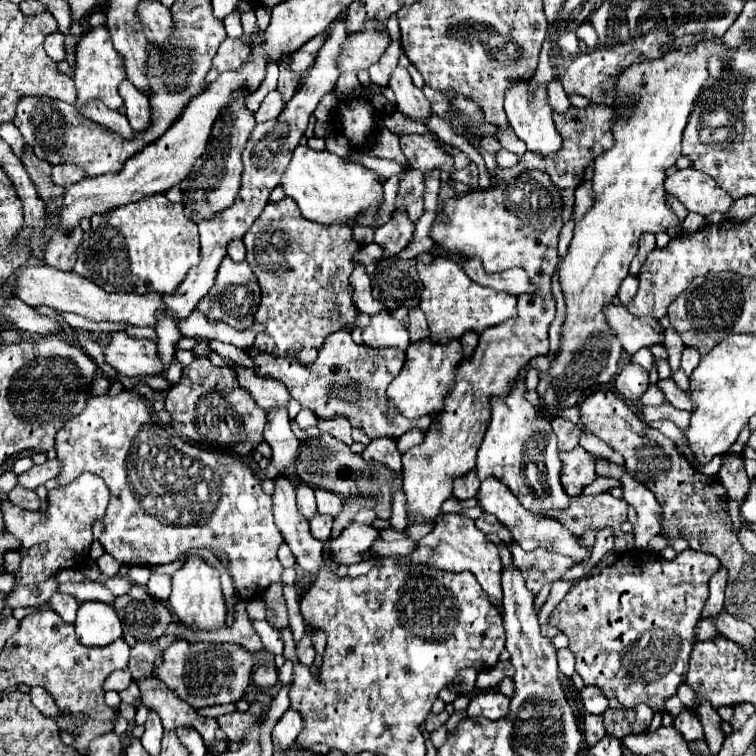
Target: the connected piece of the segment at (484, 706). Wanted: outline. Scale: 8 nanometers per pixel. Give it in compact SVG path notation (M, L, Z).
M484 690L472 696L470 706L466 710L468 716L486 716L490 720L500 720L508 714L510 698L500 694L498 690Z

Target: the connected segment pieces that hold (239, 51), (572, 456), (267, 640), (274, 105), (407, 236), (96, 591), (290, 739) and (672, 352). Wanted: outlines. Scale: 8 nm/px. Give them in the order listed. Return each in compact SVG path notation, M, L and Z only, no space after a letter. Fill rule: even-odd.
M226 38L222 42L222 46L218 48L218 54L214 56L214 68L218 72L236 70L236 68L240 68L242 62L248 60L250 52L252 50L248 46L244 46L238 38Z
M576 446L572 452L560 454L560 460L562 460L560 482L564 486L564 492L568 496L580 496L582 490L596 478L592 456L584 448Z
M264 620L253 622L252 626L260 636L264 648L272 654L282 654L284 650L284 642L282 642L282 634L277 630L272 630L268 622Z
M272 90L268 92L268 96L264 98L262 106L258 108L258 112L254 114L256 122L266 122L266 120L272 120L276 118L280 112L282 112L284 104L282 104L282 98L280 98L280 92L278 90Z
M404 210L392 214L390 222L384 224L382 228L378 228L376 236L374 236L374 242L378 246L382 246L382 250L384 250L380 260L396 258L404 250L404 246L408 246L408 242L412 240L412 234L414 234L414 226L408 220L408 216L404 214Z
M82 580L82 582L66 582L60 584L58 592L66 592L72 594L76 600L84 602L84 600L100 600L104 604L112 604L116 600L116 596L100 582L92 582L92 580Z
M288 708L284 712L284 716L278 720L278 724L274 726L274 732L272 732L274 746L290 748L296 742L296 736L302 730L302 726L304 726L302 714L296 712L296 710L292 710L292 708Z
M668 326L666 328L666 340L664 340L664 346L666 346L666 350L668 350L668 362L670 362L670 368L672 368L672 372L680 366L680 354L682 354L682 350L684 350L684 342L682 342L682 338L680 336L676 336L676 332L672 330L672 326Z

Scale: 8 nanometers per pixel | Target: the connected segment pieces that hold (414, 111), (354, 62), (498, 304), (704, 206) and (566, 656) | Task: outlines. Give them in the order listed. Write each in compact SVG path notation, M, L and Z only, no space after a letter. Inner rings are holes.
M396 68L390 78L390 88L396 96L396 108L400 114L414 122L426 122L432 116L424 92L412 84L408 70Z
M366 22L366 30L362 34L354 34L344 42L344 50L340 52L340 74L368 70L378 58L384 54L390 38L386 32L378 32L376 22Z
M438 258L428 266L418 264L418 276L424 284L418 306L426 314L432 342L458 340L464 332L480 334L482 330L496 326L508 318L514 318L518 314L516 312L516 296L472 282L464 274L464 270L458 262Z
M694 168L676 170L676 176L666 178L666 192L676 196L690 212L696 212L702 216L720 212L722 220L746 222L746 218L742 220L732 218L730 206L734 200L730 198L730 194L700 170L694 170Z
M562 648L562 650L556 650L556 654L558 654L558 670L564 676L572 676L574 674L574 658L572 658L572 652L568 648Z

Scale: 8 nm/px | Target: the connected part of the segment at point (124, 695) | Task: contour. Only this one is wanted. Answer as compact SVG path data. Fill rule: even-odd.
M130 684L126 690L122 690L120 698L122 698L122 702L128 702L132 706L140 706L140 702L142 702L142 696L140 696L140 690L136 684Z

